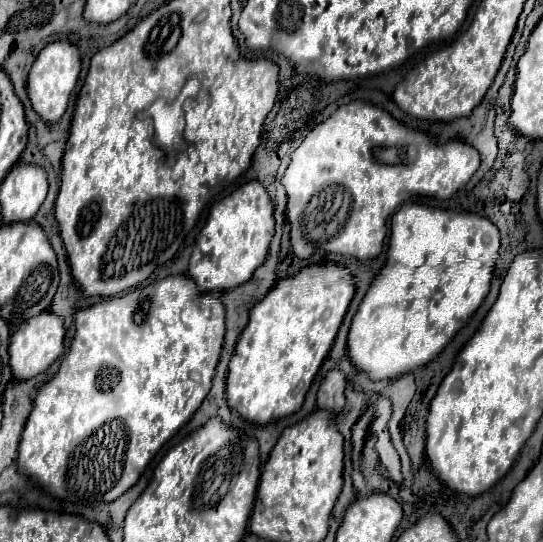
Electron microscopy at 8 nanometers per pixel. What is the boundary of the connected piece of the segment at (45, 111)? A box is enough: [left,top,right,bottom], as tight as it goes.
[28,42,82,122]

